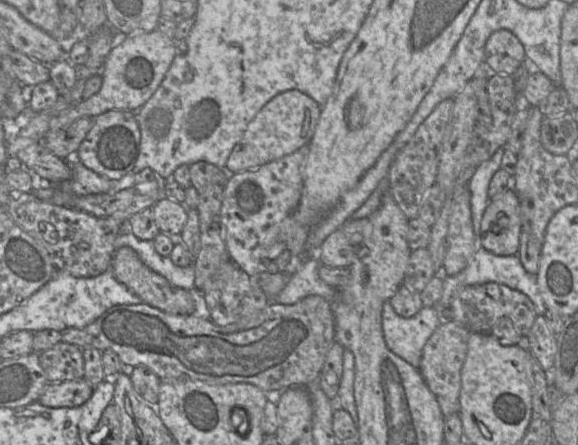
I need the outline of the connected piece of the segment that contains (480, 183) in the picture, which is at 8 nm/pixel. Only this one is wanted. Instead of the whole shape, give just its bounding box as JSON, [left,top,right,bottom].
[469,149,504,237]

